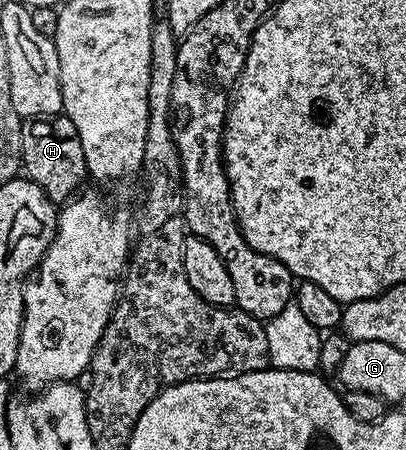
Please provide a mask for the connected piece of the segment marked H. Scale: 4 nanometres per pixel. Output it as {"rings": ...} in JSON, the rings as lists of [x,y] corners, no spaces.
{"rings":[[[56,115],[46,119],[27,119],[23,121],[21,131],[22,172],[28,181],[37,183],[50,201],[66,203],[80,192],[82,181],[88,180],[85,155],[73,127],[73,119],[65,115]]]}

